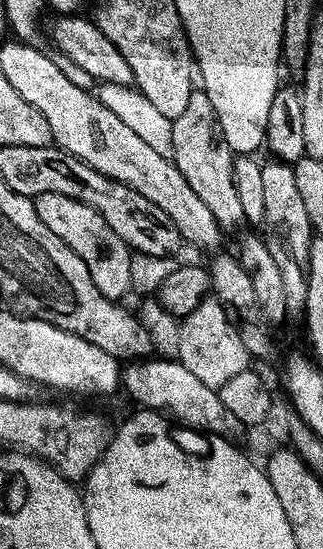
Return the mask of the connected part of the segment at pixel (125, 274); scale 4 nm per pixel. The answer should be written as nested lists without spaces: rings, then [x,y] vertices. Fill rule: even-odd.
[[[44,193],[33,196],[36,213],[40,213],[40,221],[64,241],[88,265],[88,273],[92,273],[92,281],[96,281],[96,289],[104,293],[104,297],[115,301],[125,300],[126,294],[131,294],[132,269],[130,256],[132,254],[126,242],[104,221],[98,211],[93,211],[88,205],[76,201],[72,197],[64,197],[60,193]]]

